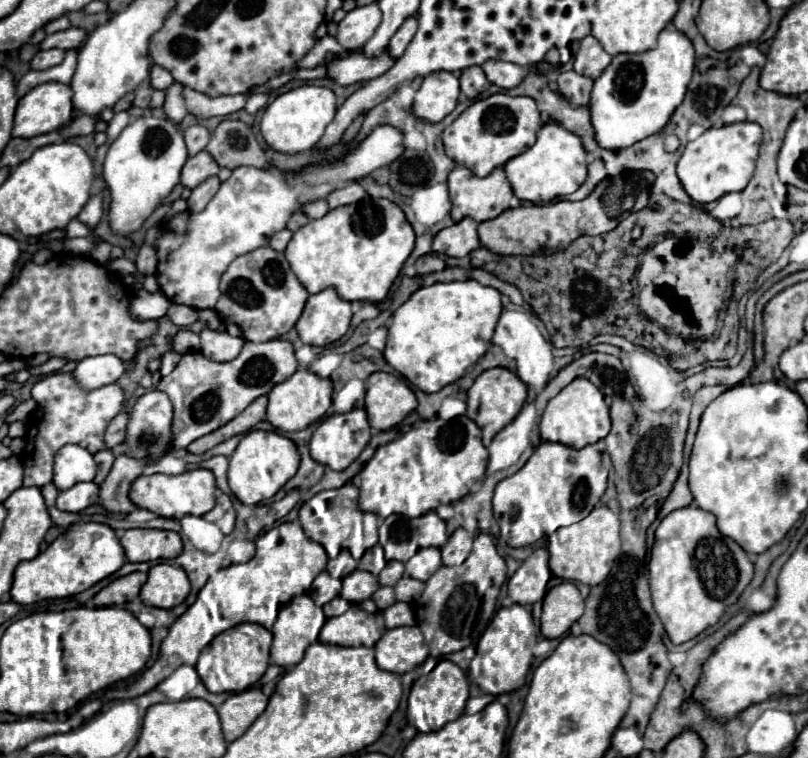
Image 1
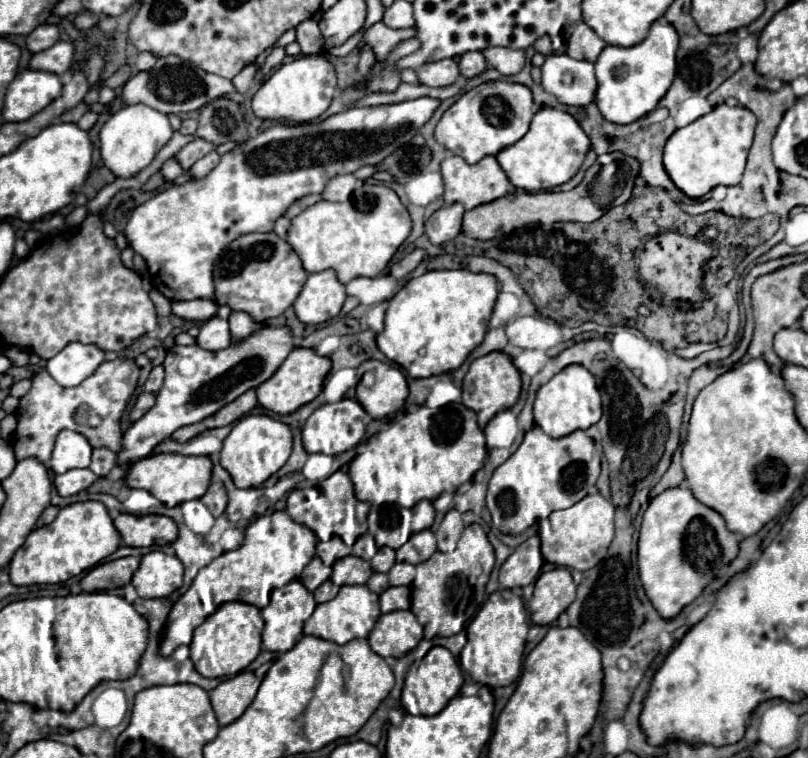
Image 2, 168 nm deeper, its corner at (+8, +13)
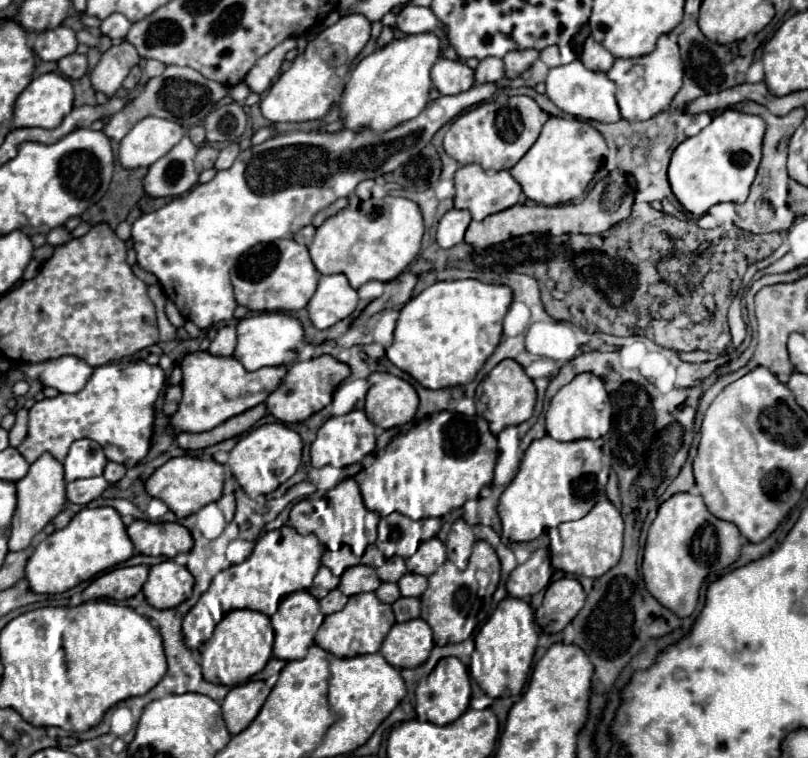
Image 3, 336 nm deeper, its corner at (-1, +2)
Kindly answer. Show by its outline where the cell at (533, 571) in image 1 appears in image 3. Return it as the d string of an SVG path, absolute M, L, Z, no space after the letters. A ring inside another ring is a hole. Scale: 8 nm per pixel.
M537 549L527 563L517 565L509 579L507 579L507 591L511 597L531 597L545 589L551 579L551 561L547 549Z

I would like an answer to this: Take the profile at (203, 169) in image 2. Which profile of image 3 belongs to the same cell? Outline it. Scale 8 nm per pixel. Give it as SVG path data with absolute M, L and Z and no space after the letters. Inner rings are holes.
M231 143L231 145L223 147L221 153L219 153L219 159L215 161L215 169L217 169L217 171L229 169L229 167L233 165L233 161L235 161L237 155L239 155L239 145L237 145L237 143Z

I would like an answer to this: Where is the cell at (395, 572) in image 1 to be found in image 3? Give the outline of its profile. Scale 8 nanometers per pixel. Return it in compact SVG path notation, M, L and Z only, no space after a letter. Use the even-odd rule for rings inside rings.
M391 557L385 561L383 567L377 569L379 579L389 581L389 583L397 583L405 573L407 573L407 569L405 569L405 561L401 557Z

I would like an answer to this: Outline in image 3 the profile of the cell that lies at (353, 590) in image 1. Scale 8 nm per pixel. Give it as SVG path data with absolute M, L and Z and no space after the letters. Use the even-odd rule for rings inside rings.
M355 565L355 567L349 567L349 571L345 571L341 575L339 589L347 597L351 597L351 595L357 595L357 593L375 591L379 585L381 585L381 581L377 579L377 573L375 573L373 567Z

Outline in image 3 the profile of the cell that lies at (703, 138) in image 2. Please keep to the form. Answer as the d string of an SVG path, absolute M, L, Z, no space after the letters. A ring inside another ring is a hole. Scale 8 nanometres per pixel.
M725 109L695 137L685 139L671 157L669 183L679 203L693 215L705 215L713 205L733 201L743 203L761 161L761 141L765 123L757 115Z

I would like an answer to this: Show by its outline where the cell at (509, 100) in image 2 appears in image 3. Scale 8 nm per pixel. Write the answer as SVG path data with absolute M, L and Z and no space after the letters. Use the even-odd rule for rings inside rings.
M509 97L505 101L479 103L461 113L445 135L445 151L459 165L477 163L483 169L511 169L537 141L543 123L549 119L531 97Z

